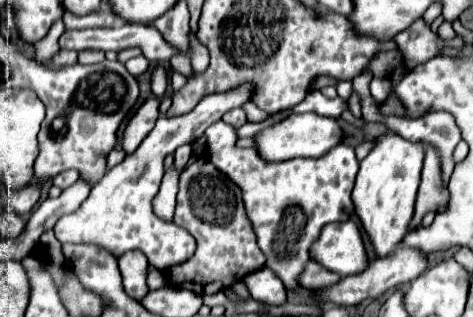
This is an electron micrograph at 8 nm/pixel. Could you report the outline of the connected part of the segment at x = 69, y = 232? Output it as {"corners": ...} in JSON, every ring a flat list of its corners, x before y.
{"corners":[[242,83,226,93,206,95,190,113,178,117,160,115,156,127,142,141,142,145,126,155,122,163,108,169,108,173,92,187,88,199,70,215,64,215,54,225,54,235,60,243,98,243,106,247,110,253,120,257,130,249,140,249,148,257,150,265,166,271,174,265,188,261,194,255,196,243,188,231,174,223,160,221,152,213,152,199,160,189,160,181,164,175,164,157,172,155,180,145,190,144,204,135,206,127,218,121,226,111,234,107,242,107,252,101,254,95,252,83]]}

